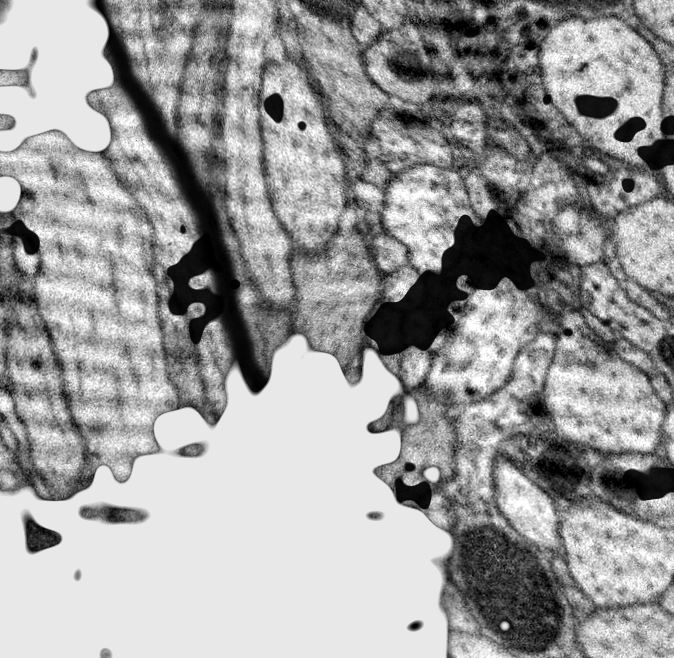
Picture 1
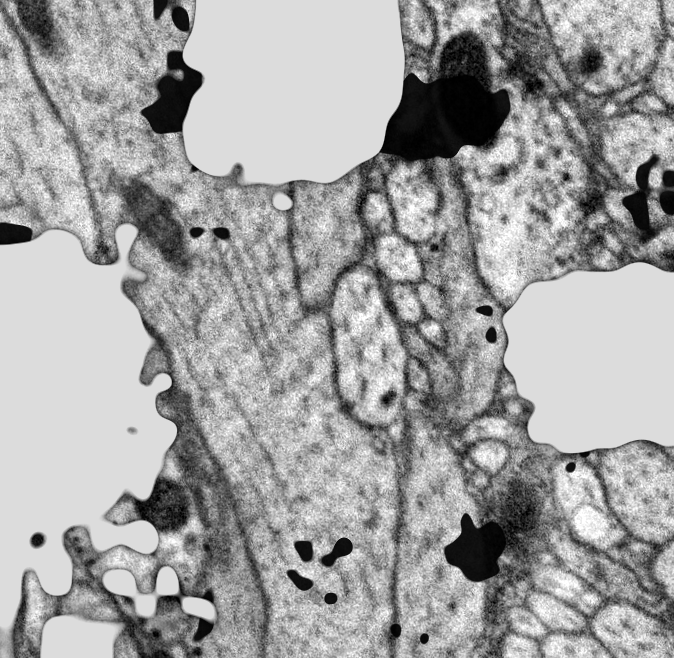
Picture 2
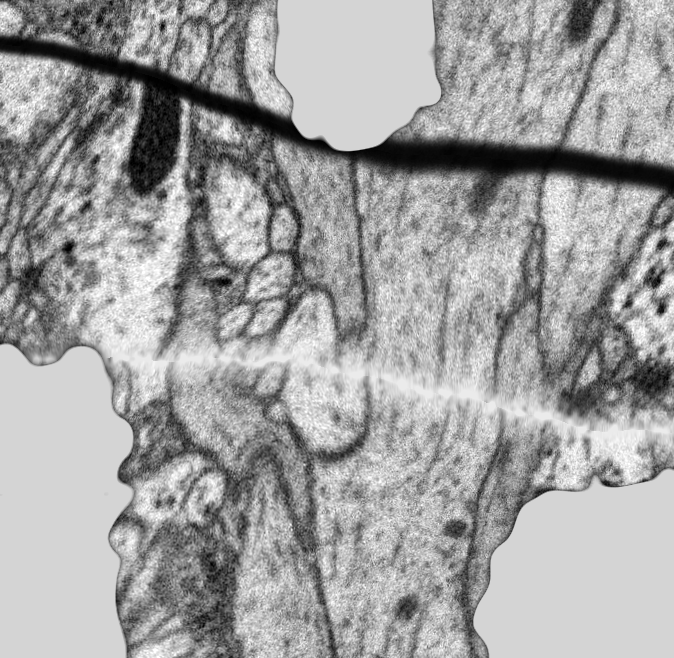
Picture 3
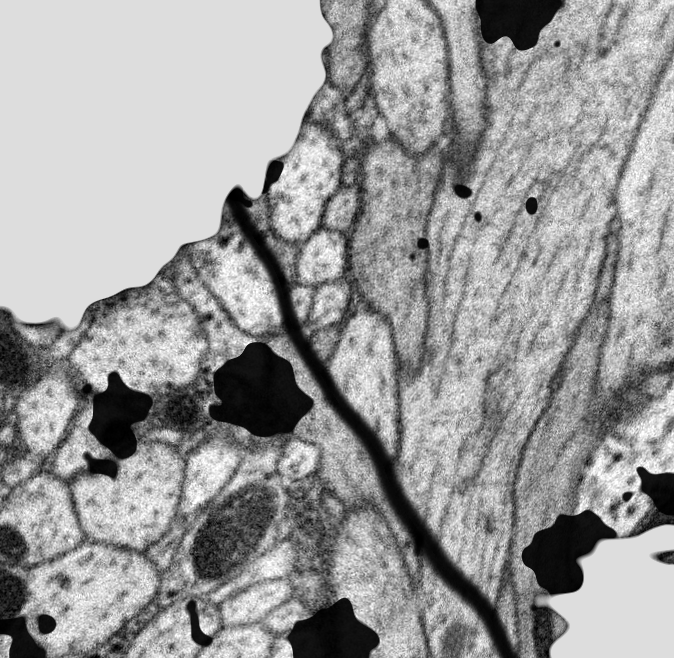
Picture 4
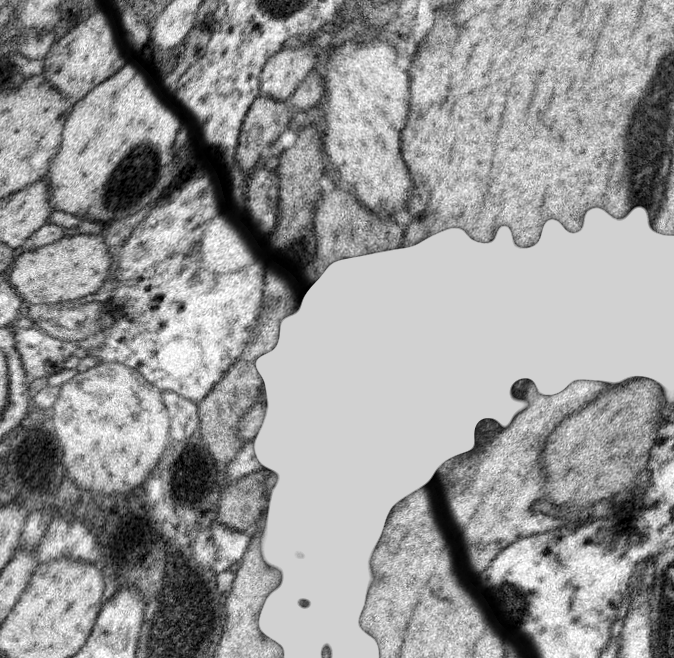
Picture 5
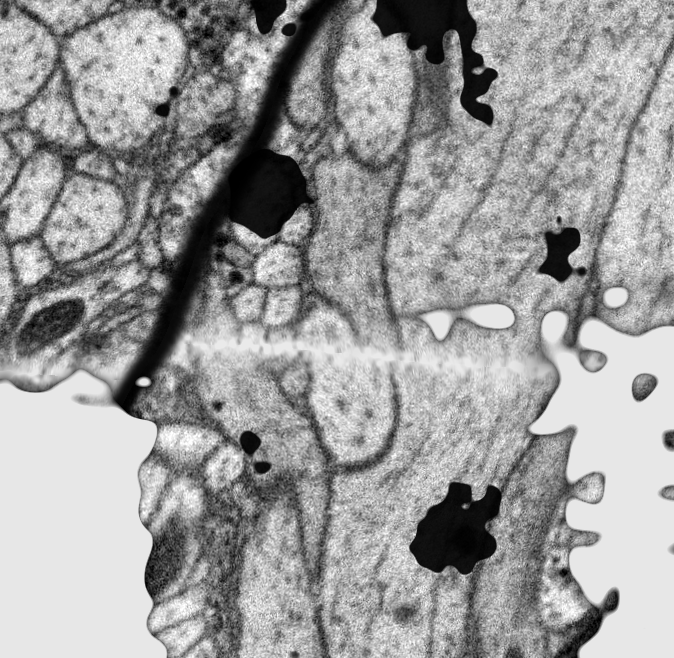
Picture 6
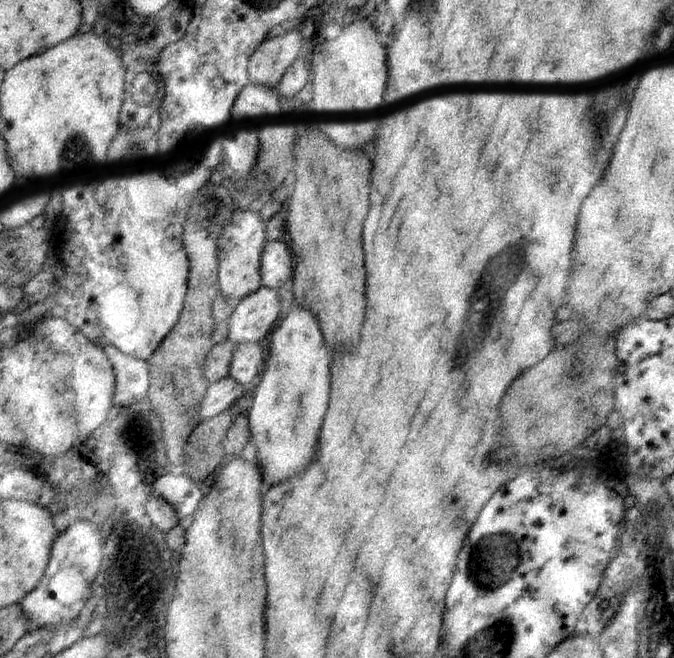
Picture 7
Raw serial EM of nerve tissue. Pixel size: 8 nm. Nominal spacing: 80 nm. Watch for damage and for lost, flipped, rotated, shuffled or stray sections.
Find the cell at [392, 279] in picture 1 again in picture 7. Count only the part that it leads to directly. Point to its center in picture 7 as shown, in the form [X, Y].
[252, 319]

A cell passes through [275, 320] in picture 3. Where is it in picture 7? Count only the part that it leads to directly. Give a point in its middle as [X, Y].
[248, 361]

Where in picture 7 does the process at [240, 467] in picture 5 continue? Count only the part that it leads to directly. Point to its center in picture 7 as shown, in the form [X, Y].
[222, 397]

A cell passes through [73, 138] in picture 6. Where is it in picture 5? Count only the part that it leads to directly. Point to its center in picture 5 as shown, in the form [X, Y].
[15, 219]

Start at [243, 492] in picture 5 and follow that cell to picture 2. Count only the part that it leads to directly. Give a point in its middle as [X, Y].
[443, 380]

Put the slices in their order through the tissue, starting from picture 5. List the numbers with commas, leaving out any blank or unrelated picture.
5, 7, 2, 3, 6, 4, 1

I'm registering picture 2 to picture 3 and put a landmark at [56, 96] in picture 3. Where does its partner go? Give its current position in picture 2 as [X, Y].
[577, 56]

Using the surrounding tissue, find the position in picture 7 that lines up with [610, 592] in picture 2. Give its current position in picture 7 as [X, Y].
[46, 654]

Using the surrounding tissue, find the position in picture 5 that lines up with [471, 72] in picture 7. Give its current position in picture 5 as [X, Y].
[496, 91]

